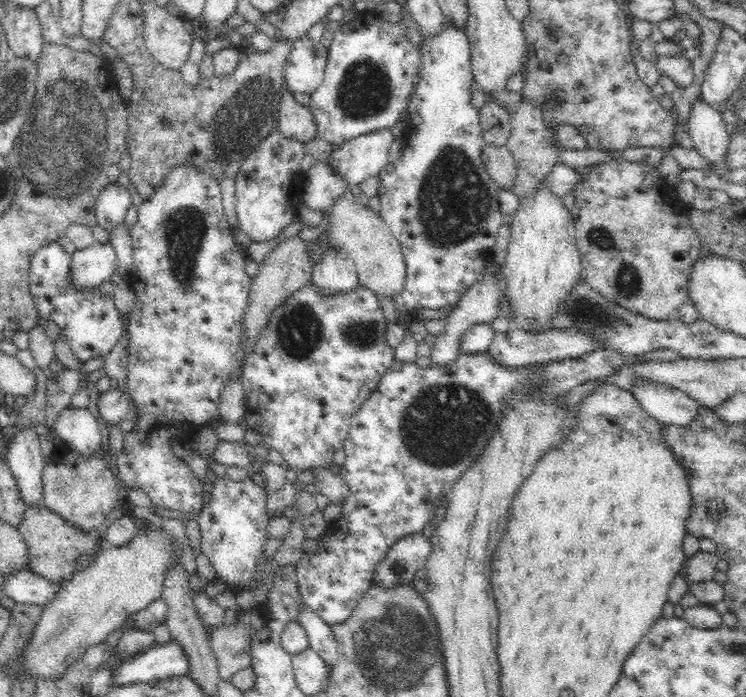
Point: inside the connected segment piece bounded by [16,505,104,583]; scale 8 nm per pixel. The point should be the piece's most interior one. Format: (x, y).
(53, 544)

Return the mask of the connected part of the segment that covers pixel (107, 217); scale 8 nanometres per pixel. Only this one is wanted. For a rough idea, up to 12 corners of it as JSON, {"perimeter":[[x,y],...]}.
{"perimeter":[[118,182],[98,195],[98,226],[109,233],[125,220],[130,191]]}

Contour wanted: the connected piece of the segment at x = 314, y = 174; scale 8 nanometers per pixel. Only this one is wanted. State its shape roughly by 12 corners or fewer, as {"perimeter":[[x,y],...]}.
{"perimeter":[[318,161],[305,171],[302,201],[312,210],[332,206],[349,184]]}

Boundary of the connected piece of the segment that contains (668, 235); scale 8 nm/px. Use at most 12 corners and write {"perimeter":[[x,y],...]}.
{"perimeter":[[656,167],[573,188],[581,280],[656,321],[702,246]]}

